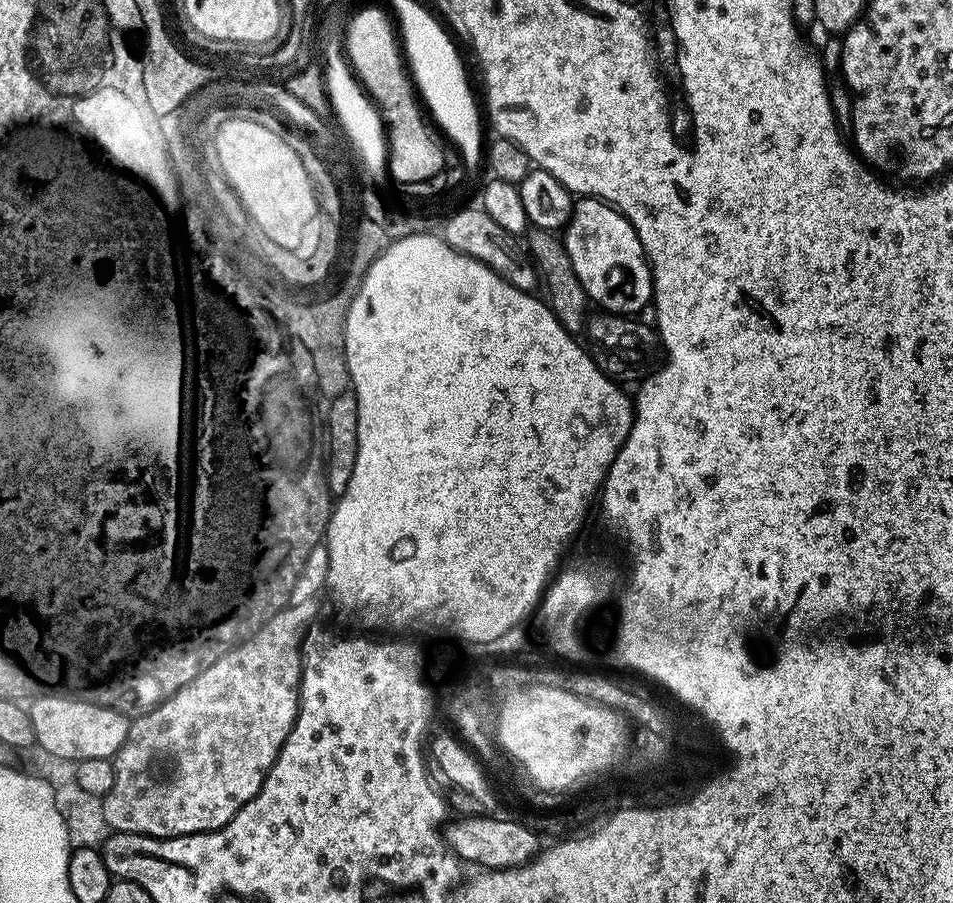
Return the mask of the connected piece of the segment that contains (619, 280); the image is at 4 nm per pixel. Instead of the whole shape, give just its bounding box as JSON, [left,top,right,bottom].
[562,198,654,314]

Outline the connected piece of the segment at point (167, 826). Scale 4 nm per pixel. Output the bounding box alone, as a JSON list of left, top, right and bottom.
[103,600,316,838]

